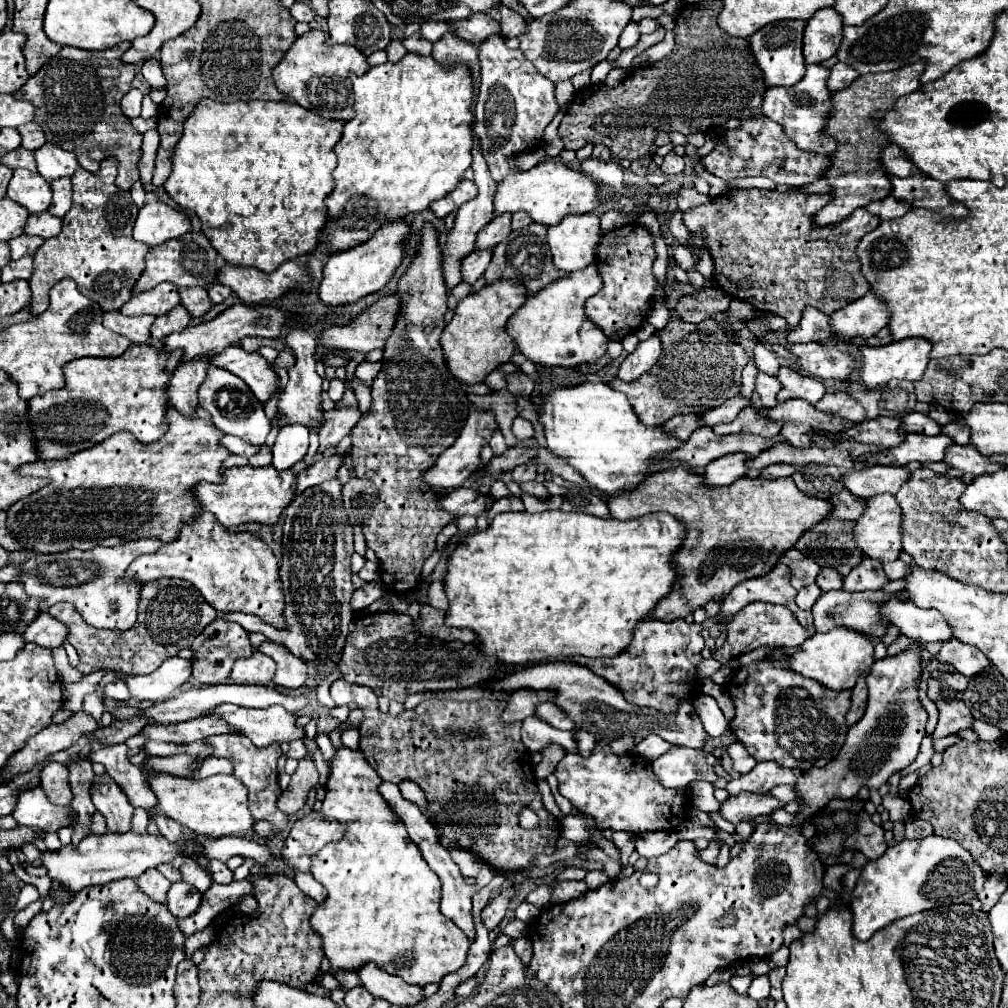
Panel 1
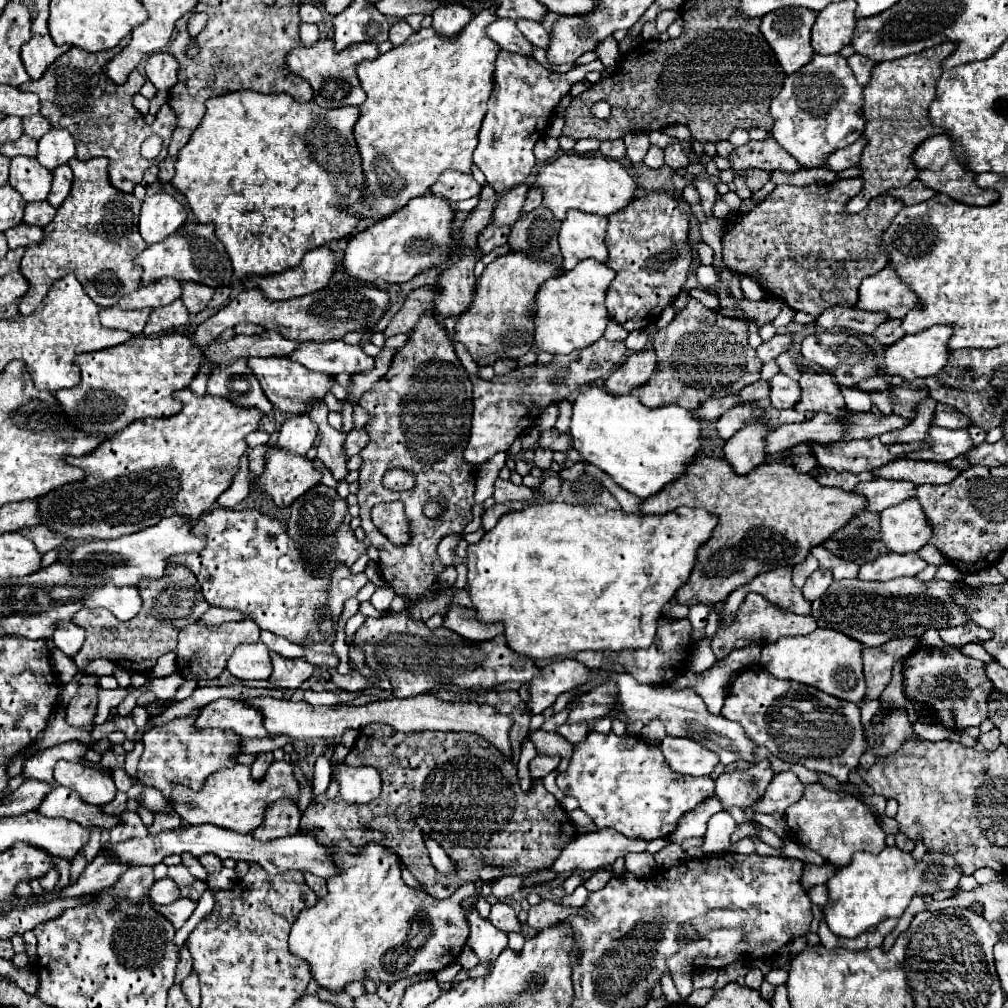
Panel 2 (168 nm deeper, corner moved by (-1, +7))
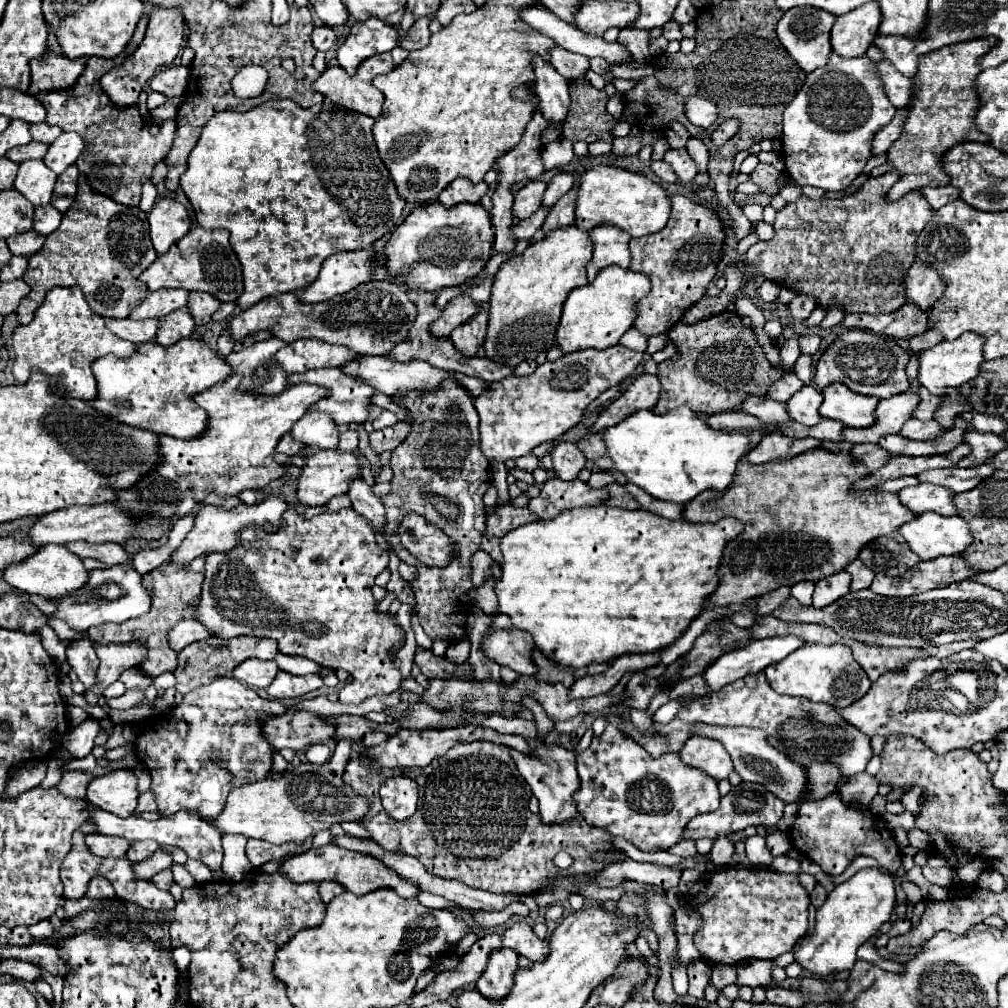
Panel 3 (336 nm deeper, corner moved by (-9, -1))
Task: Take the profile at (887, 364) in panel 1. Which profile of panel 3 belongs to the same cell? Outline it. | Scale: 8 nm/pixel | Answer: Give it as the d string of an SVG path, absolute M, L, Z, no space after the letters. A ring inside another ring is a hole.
M962 333L954 341L942 341L930 349L924 349L918 353L918 381L922 387L926 387L932 395L944 395L946 387L960 387L966 381L974 379L978 375L978 367L984 361L982 357L982 335L976 333Z

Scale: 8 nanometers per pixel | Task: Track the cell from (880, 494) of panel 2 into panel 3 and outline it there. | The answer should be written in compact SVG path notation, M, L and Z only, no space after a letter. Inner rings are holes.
M920 483L914 487L904 487L898 491L900 501L912 511L934 511L940 515L956 515L956 507L952 505L952 491L946 491L944 487L932 485L932 483Z

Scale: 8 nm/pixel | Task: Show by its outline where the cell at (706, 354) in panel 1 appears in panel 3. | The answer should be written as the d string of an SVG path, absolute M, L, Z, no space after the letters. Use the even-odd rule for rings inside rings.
M730 311L692 325L678 323L668 335L678 347L678 357L658 363L662 391L654 413L668 413L680 405L688 405L700 415L734 411L748 395L766 395L770 383L782 377L762 353L754 331L744 327L740 317Z

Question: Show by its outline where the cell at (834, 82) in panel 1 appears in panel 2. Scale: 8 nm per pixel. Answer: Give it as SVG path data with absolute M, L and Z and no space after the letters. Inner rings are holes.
M854 53L854 55L848 59L848 63L850 63L850 67L852 67L854 75L856 75L856 81L858 81L860 85L864 85L864 83L870 83L872 67L876 65L872 59L866 59L866 57L862 57L862 55Z

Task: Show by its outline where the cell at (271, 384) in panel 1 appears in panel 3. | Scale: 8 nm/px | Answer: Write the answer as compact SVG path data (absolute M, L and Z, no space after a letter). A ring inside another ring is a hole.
M314 369L314 371L304 371L304 373L294 373L286 375L286 385L298 385L298 383L316 383L318 387L324 387L328 391L326 397L322 397L316 405L312 405L308 411L320 411L326 413L334 419L336 425L350 425L350 423L366 423L368 413L366 407L370 403L370 397L374 395L374 389L366 383L358 383L356 379L350 379L342 375L338 369Z

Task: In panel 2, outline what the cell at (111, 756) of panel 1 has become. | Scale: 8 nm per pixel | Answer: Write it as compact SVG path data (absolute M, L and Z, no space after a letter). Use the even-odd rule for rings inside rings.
M144 787L144 793L142 793L140 797L142 797L144 805L146 805L150 811L158 811L158 809L162 809L162 811L172 811L172 805L164 799L164 795L162 795L160 791L152 789L152 787Z

